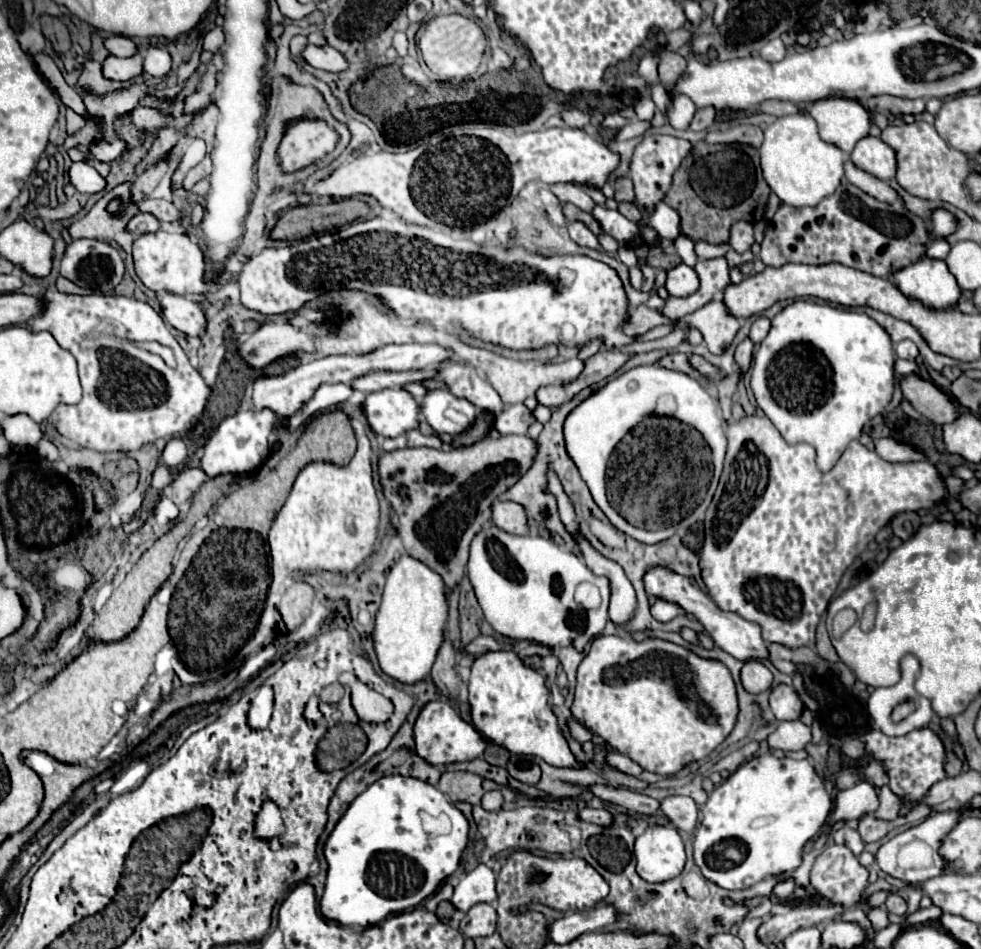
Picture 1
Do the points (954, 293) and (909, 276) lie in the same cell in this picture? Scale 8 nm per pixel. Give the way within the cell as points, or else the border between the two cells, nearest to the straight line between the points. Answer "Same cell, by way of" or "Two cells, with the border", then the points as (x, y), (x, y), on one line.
Same cell, by way of (922, 278)

